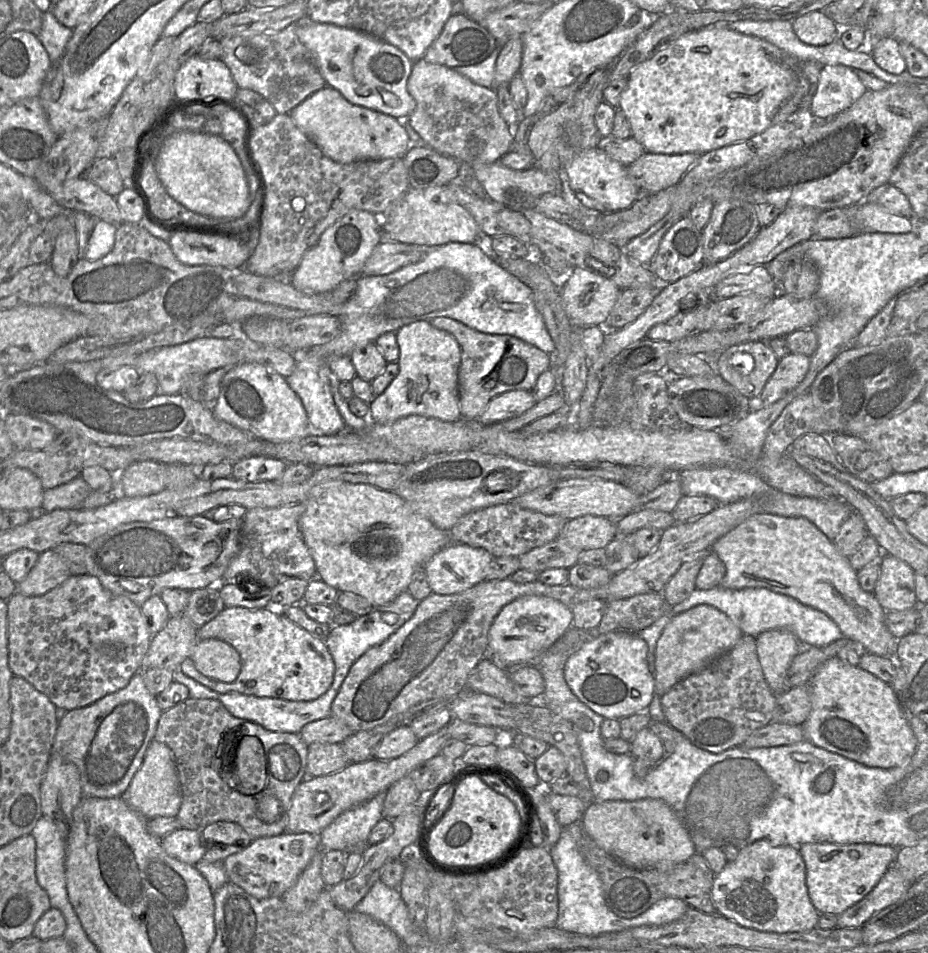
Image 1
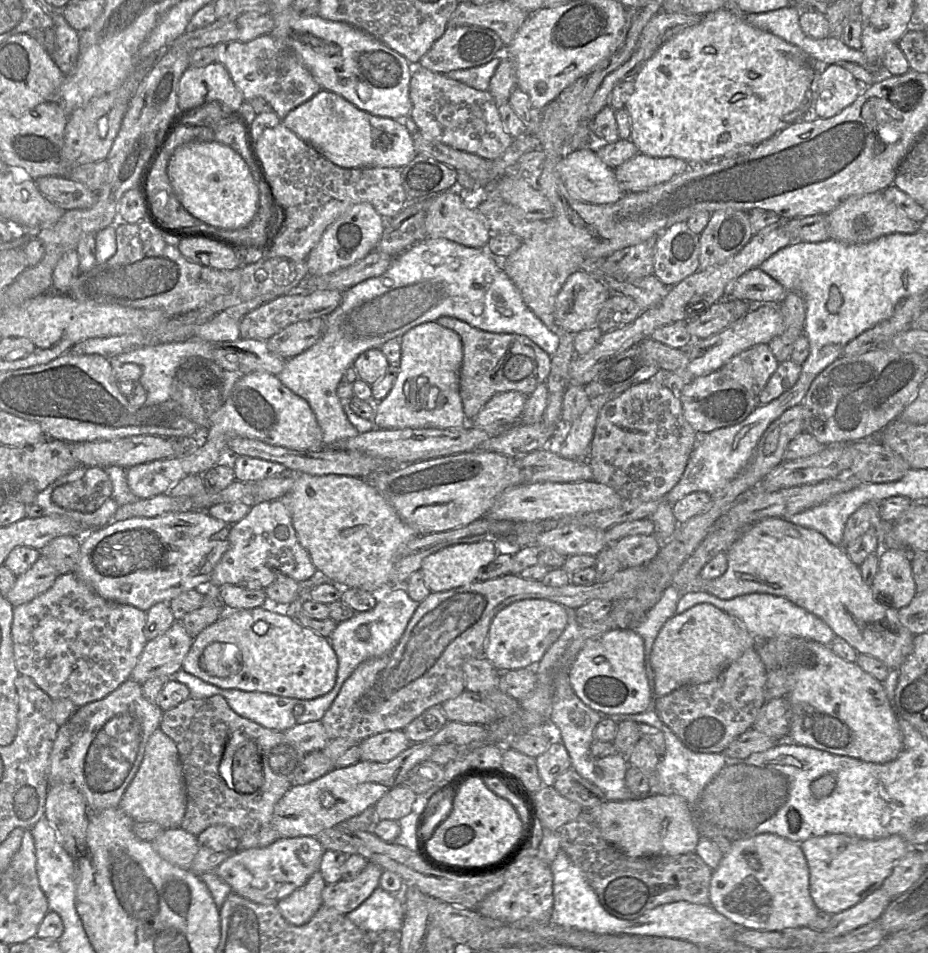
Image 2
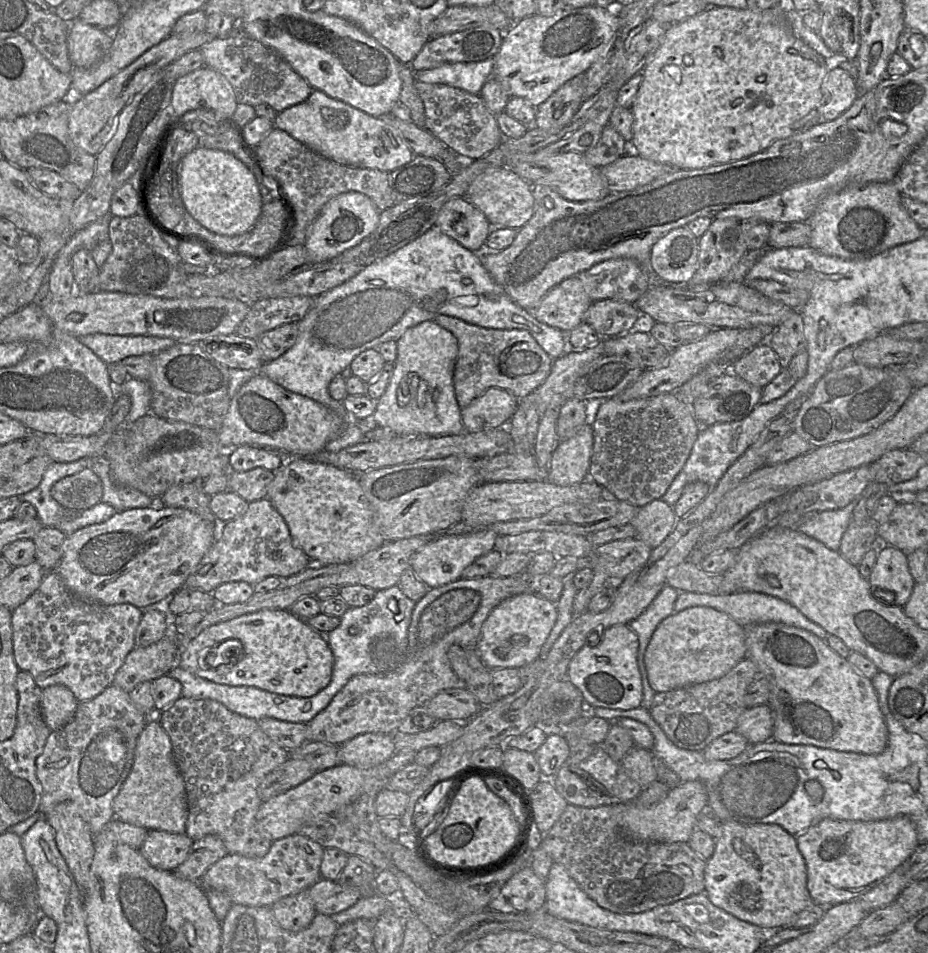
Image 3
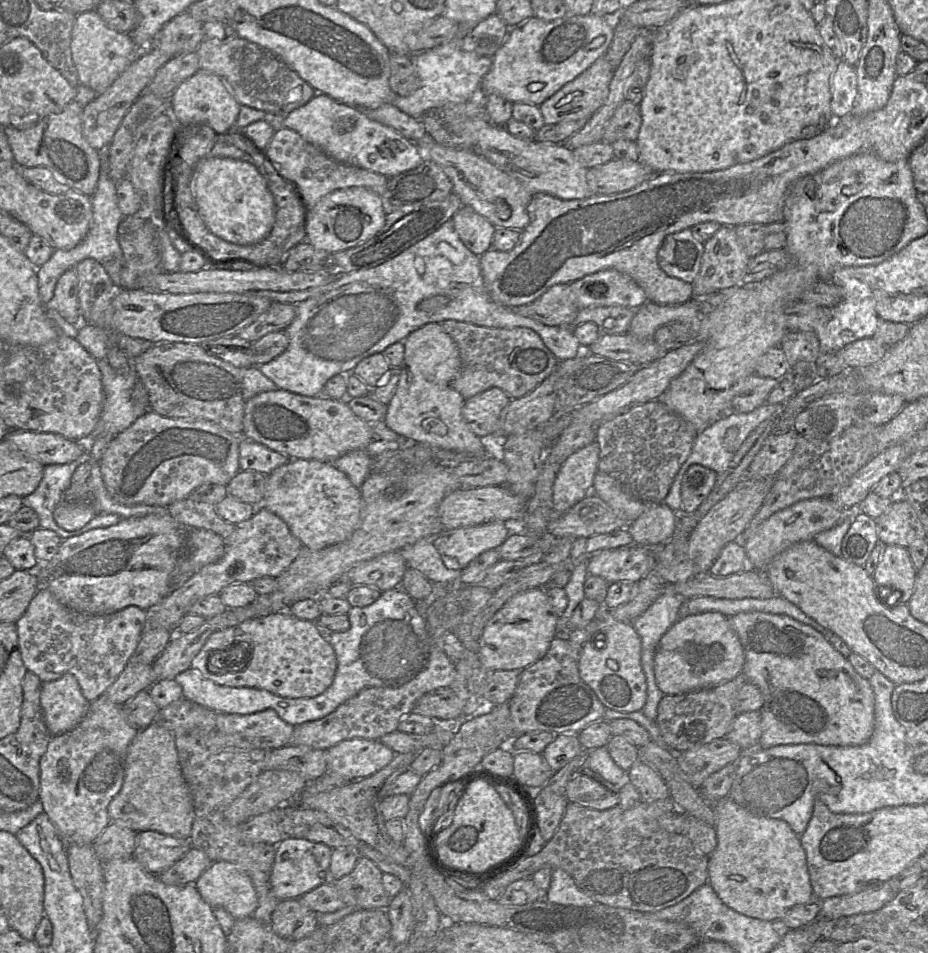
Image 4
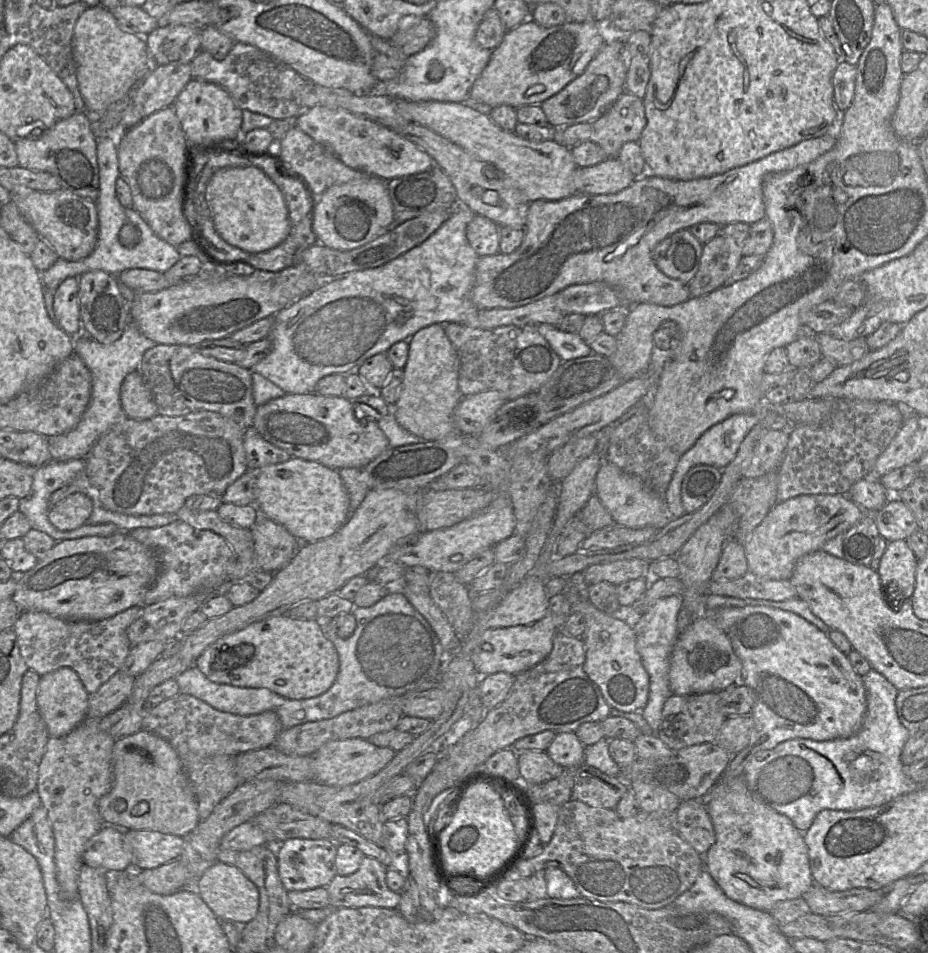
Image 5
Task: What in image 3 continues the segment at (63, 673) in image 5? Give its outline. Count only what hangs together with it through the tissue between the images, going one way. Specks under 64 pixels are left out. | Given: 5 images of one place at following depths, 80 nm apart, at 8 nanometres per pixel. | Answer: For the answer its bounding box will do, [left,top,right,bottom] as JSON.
[41,685,79,731]

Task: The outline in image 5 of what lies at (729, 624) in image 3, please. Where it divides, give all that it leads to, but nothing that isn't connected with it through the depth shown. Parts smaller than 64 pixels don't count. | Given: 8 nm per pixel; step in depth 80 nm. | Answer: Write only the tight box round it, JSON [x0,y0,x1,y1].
[668,615,741,694]

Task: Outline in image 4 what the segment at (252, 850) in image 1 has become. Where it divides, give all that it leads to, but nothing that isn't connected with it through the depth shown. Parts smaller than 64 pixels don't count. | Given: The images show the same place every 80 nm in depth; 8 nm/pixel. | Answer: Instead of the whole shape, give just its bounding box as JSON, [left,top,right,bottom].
[194,838,332,920]

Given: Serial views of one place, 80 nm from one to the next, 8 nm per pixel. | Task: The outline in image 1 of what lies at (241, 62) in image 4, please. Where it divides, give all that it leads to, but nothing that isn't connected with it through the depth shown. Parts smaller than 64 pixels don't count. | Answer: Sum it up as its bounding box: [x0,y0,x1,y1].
[220,23,327,114]

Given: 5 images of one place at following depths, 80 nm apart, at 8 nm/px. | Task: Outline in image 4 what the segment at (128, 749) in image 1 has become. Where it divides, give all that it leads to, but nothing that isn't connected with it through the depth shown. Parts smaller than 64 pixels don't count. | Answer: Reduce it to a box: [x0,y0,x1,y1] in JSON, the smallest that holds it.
[39,694,138,846]

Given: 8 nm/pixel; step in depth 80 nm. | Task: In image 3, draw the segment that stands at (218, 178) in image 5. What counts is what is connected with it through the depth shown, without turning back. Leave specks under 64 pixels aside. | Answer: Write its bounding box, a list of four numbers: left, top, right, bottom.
[177,146,262,236]

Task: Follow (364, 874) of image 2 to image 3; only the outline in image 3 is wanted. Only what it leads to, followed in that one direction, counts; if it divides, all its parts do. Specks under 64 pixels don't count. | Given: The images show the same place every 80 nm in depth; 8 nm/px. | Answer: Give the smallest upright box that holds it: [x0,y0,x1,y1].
[309,879,362,916]

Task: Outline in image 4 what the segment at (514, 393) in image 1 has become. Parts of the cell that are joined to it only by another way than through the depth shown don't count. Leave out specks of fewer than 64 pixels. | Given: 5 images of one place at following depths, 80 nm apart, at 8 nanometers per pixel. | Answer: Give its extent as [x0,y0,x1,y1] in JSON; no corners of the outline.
[462,388,511,436]

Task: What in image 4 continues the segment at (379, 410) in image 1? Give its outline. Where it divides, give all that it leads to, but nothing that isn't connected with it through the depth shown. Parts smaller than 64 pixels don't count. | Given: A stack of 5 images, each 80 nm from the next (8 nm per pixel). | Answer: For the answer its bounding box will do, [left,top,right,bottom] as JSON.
[383,323,490,457]

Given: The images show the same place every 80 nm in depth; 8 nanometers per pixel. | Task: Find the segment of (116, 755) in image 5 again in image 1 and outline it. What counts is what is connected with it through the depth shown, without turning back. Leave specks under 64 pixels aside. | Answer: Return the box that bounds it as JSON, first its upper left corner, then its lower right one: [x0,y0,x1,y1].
[121,740,182,819]

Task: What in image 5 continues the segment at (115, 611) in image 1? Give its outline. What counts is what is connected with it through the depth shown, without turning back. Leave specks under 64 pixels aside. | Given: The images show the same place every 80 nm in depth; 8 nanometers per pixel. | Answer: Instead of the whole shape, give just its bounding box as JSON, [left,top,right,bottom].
[13,605,143,694]

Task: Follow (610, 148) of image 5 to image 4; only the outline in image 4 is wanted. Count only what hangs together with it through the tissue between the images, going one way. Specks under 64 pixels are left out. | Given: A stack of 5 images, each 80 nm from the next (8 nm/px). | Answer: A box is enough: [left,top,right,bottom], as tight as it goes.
[602,99,642,145]

